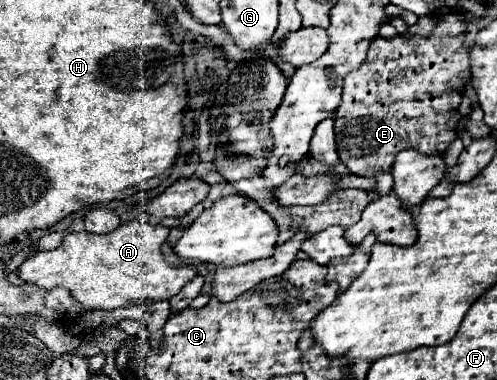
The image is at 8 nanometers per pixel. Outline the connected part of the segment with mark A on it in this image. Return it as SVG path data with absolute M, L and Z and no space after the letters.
M135 219L119 225L113 233L67 233L65 245L53 251L41 251L19 267L19 277L43 289L65 287L85 309L117 309L163 301L181 291L197 269L173 267L165 261L163 243L169 237L169 227L153 225L145 219Z

